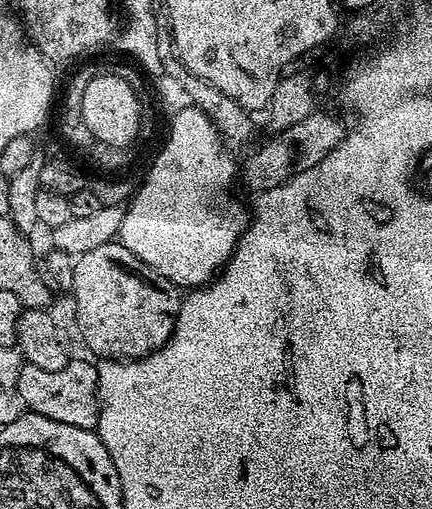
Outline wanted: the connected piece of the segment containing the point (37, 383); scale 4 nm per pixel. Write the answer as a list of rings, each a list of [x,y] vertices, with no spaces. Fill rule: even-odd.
[[[73,358],[63,369],[41,370],[35,365],[22,363],[17,389],[26,409],[55,422],[67,422],[67,426],[96,429],[101,406],[97,398],[97,364]]]

